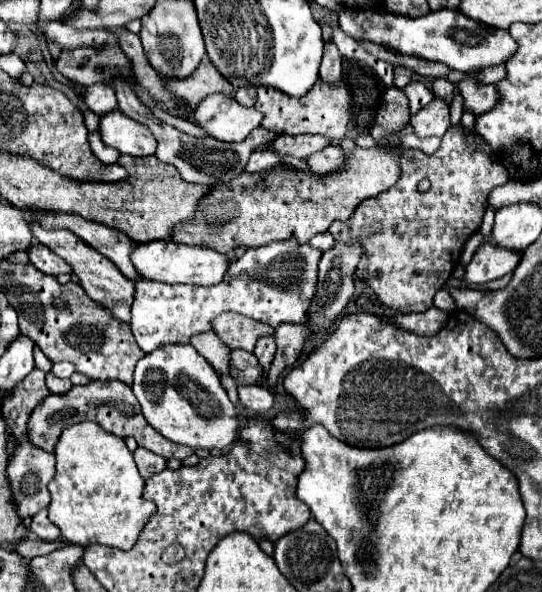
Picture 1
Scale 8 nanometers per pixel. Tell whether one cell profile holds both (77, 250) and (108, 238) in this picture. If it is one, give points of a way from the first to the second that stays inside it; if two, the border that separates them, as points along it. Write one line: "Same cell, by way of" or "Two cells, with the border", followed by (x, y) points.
Two cells, with the border (60, 229), (66, 229), (68, 232), (74, 233), (75, 237), (83, 240), (89, 247), (96, 249), (101, 255), (107, 257), (116, 265)

